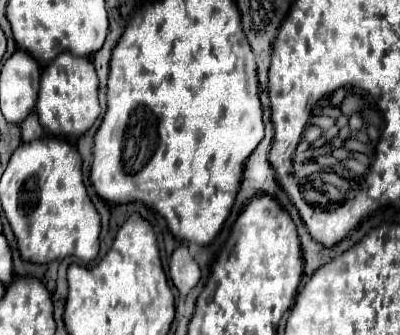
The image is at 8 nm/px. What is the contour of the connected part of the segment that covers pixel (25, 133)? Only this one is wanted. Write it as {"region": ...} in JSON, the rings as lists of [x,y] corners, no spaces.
{"region":[[[33,112],[33,114],[29,114],[21,124],[21,140],[23,142],[33,142],[33,140],[39,140],[39,138],[43,138],[43,128],[39,126],[39,118],[37,118],[37,114]]]}

